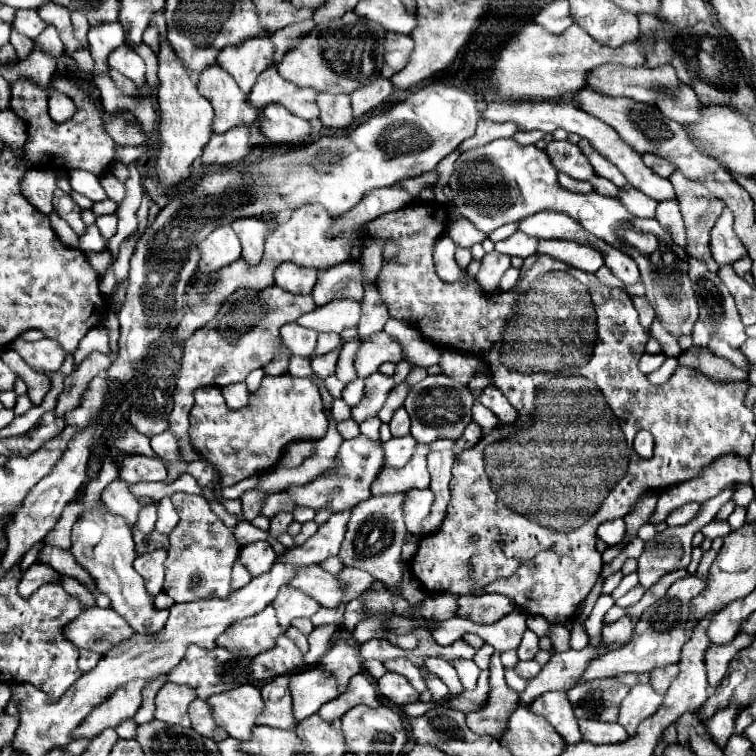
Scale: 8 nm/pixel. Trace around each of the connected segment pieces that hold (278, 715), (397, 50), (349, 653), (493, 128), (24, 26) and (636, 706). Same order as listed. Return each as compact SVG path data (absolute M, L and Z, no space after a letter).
M276 677L262 685L264 695L264 711L260 713L260 719L256 719L258 725L270 725L276 729L292 729L294 717L292 717L292 699L286 693L276 701L276 687L288 687L288 677Z
M388 33L385 37L385 53L384 65L382 67L382 75L386 79L390 79L396 71L400 71L400 67L404 69L408 63L408 57L414 49L414 41L408 41L408 35L396 35L396 33Z
M340 639L332 645L332 649L318 661L318 667L328 667L332 675L336 675L338 695L344 693L350 677L362 671L360 645L354 639Z
M480 119L476 135L472 135L472 139L466 139L466 141L460 145L460 149L462 149L462 151L468 151L468 149L472 149L472 147L486 145L488 141L494 141L494 139L498 139L498 137L514 137L516 131L518 131L518 125L514 125L514 123L494 123L494 121Z
M24 9L24 11L18 11L16 13L16 19L14 19L12 27L16 31L20 31L22 35L28 35L30 39L36 39L46 29L46 23L40 19L38 11Z
M650 683L634 685L630 693L620 703L618 723L628 731L628 735L636 735L636 727L646 717L654 715L662 703L662 695L658 695Z

